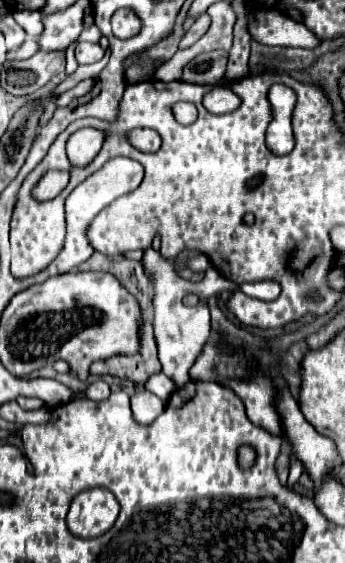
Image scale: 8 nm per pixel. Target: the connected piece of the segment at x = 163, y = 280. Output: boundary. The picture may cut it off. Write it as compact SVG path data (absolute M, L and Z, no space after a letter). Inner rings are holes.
M152 246L144 250L142 264L146 270L146 276L150 278L152 286L152 298L154 298L154 308L156 308L156 318L154 318L154 336L158 344L158 356L162 364L162 372L170 376L176 382L176 388L182 388L186 382L190 382L190 368L194 366L196 358L200 356L200 350L210 338L210 312L204 304L208 296L214 296L218 290L232 290L232 284L216 274L214 268L210 268L204 276L202 282L192 284L190 280L184 280L176 274L172 260L166 260L158 250ZM190 292L198 292L202 302L196 308L188 308L182 304L182 298Z

